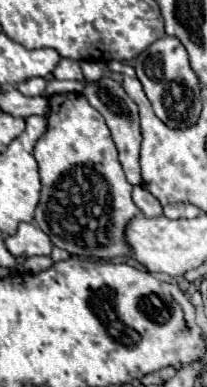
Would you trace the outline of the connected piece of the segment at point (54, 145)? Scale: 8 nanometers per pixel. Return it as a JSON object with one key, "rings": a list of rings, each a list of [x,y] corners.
{"rings":[[[65,93],[49,97],[51,113],[47,119],[47,131],[35,145],[35,159],[39,163],[41,173],[41,201],[35,209],[35,221],[43,233],[49,235],[55,247],[69,251],[71,255],[83,259],[115,259],[115,257],[131,257],[131,247],[127,247],[127,239],[123,239],[123,227],[135,215],[139,215],[139,207],[135,207],[131,199],[131,185],[125,179],[125,173],[119,163],[117,147],[111,139],[111,131],[81,93]]]}

